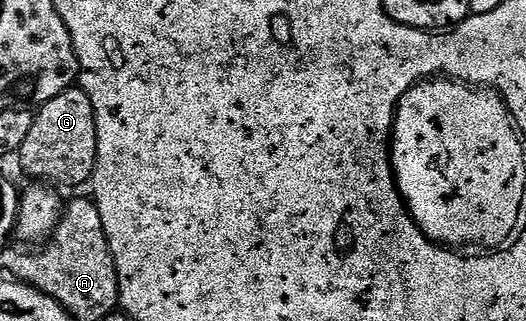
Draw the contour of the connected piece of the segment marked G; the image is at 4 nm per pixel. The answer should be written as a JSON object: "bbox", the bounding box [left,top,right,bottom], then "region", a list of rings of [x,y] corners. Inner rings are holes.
{"bbox":[17,87,97,186],"region":[[[82,87],[66,89],[61,95],[38,106],[35,122],[25,135],[17,154],[19,165],[39,183],[86,186],[97,163],[97,123],[95,108]]]}

